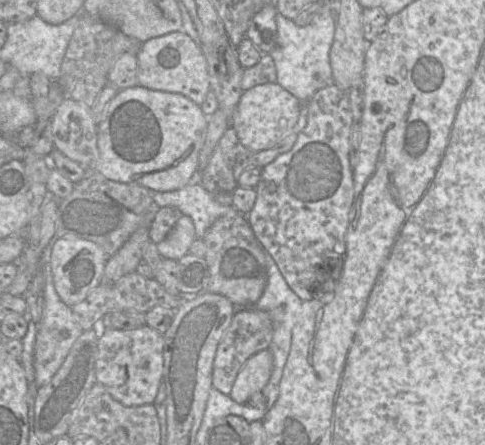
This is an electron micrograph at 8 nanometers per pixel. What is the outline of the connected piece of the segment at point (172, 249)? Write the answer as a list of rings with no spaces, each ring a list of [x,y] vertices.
[[[183,215],[168,236],[156,246],[164,259],[177,261],[190,253],[190,246],[195,239],[197,238],[193,220],[189,216]]]

